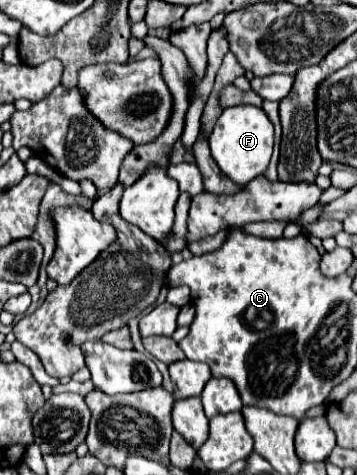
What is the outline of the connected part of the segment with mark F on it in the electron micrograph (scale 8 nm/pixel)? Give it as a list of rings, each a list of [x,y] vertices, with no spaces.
[[[255,106],[225,108],[219,120],[215,122],[215,128],[209,134],[207,142],[219,170],[235,184],[245,186],[253,178],[261,176],[269,166],[269,160],[273,154],[273,124],[261,108],[255,108]]]

